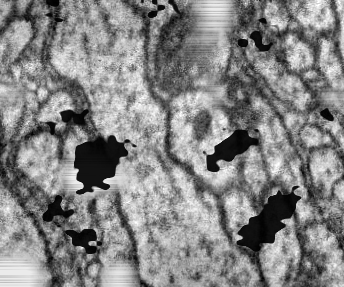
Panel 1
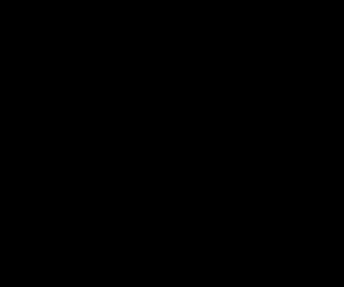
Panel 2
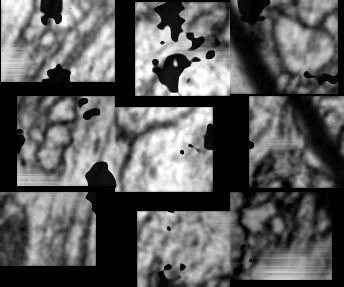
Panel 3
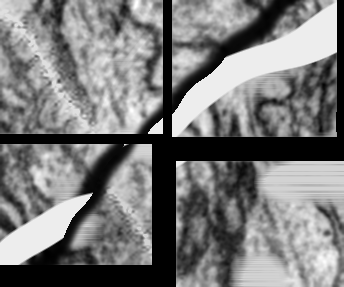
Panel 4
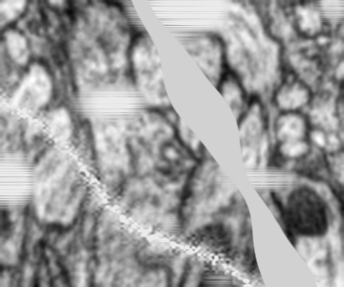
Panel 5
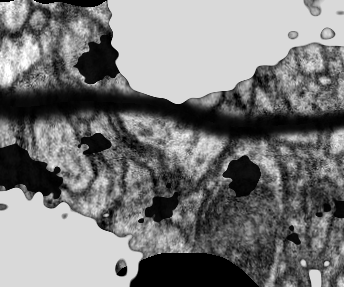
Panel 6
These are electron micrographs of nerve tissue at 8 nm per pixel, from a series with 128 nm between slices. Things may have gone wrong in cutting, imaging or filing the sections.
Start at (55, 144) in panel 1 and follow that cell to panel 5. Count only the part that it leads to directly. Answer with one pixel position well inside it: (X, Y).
(56, 195)

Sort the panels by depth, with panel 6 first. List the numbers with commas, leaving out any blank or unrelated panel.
6, 5, 4, 3, 1

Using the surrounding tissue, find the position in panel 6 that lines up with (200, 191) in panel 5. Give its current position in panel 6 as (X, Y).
(222, 154)

